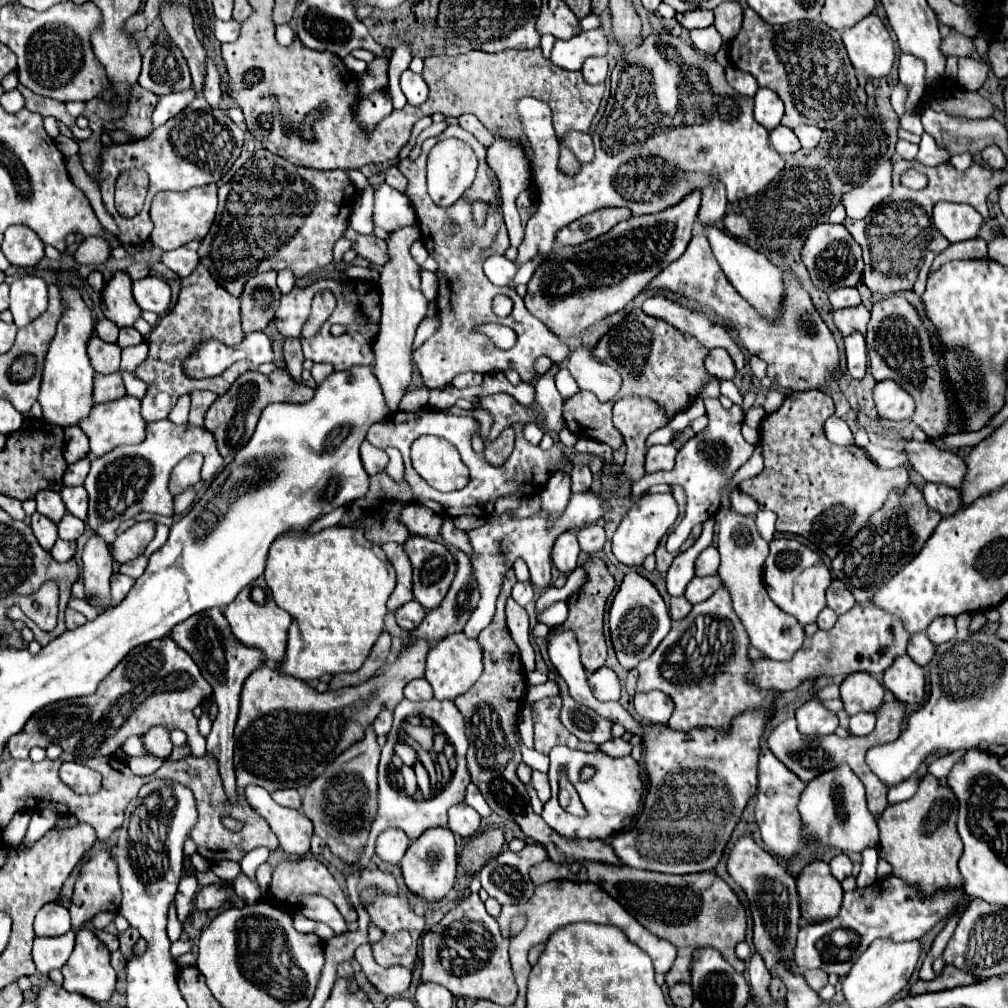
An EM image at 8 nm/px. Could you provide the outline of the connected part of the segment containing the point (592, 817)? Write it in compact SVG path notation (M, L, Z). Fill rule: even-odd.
M558 745L550 751L548 777L550 777L552 797L548 799L548 803L544 803L542 819L554 831L558 831L560 835L564 835L568 839L606 839L606 837L614 835L616 831L628 827L630 819L636 815L636 811L642 803L644 783L642 783L642 777L640 777L640 765L630 755L614 759L614 757L608 757L600 751L584 753L584 751L574 751L574 749L568 749L564 745ZM584 765L594 765L596 767L596 775L588 783L580 781L580 769ZM562 771L566 773L570 783L576 787L576 791L578 791L578 795L580 795L586 811L588 811L588 817L580 819L580 817L568 815L560 807L560 803L558 803L558 779L560 779Z

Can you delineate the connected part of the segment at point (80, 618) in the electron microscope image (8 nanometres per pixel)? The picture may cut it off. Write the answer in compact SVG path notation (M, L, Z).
M66 609L66 629L76 629L76 627L82 627L86 623L86 617L74 609Z

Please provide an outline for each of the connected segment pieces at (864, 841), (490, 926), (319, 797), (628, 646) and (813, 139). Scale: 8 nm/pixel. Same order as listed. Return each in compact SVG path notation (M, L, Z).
M846 765L814 777L800 797L798 811L806 831L816 837L816 845L832 845L844 851L862 851L870 845L878 845L878 825L866 807L864 785Z
M478 893L466 897L466 911L456 905L440 923L422 937L422 981L440 983L454 997L490 999L500 1005L510 1005L516 999L516 983L508 959L508 941L500 935L498 923L488 915Z
M368 727L366 737L330 763L326 771L310 783L302 799L302 811L314 823L314 833L348 865L358 863L370 835L370 823L378 811L378 759L380 747L374 729Z
M636 571L626 573L610 607L610 633L618 661L624 669L634 669L642 659L650 657L670 631L670 613L656 587Z
M802 125L802 127L796 127L794 133L796 133L796 137L800 139L802 147L806 147L806 149L816 147L818 141L820 141L820 137L822 137L822 129L818 129L818 127L814 127L814 125Z

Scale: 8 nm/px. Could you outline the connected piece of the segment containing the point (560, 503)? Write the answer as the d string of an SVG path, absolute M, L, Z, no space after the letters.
M564 473L552 475L540 493L542 509L548 513L550 523L554 523L554 519L558 519L558 515L562 515L562 511L566 509L566 505L570 501L570 495L572 495L570 477Z

